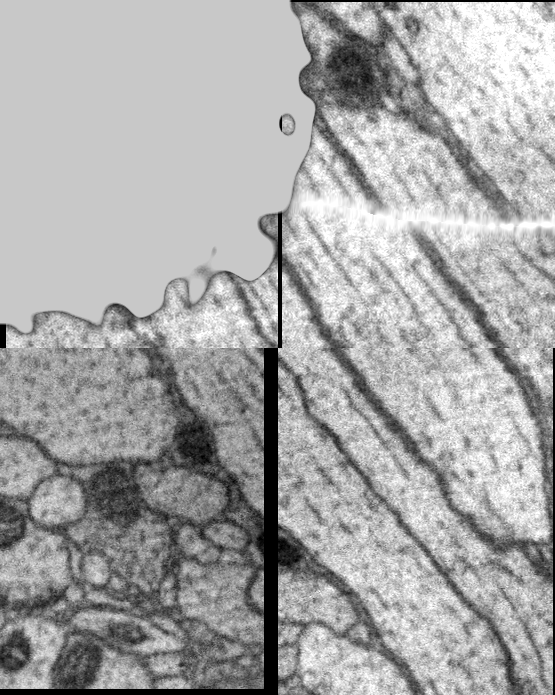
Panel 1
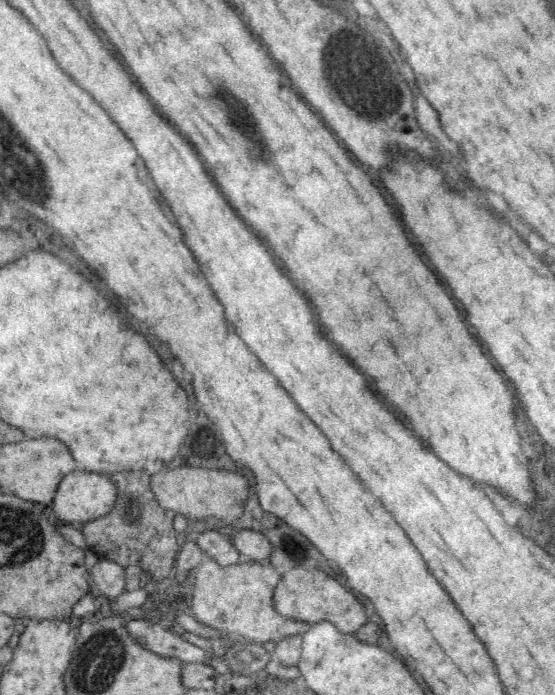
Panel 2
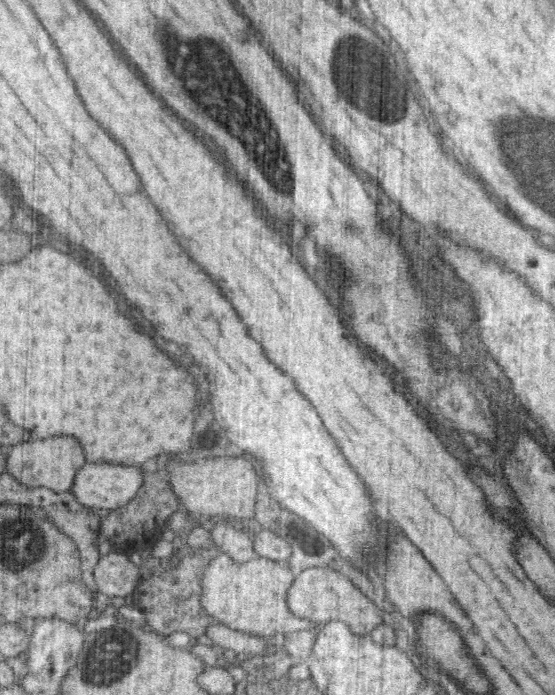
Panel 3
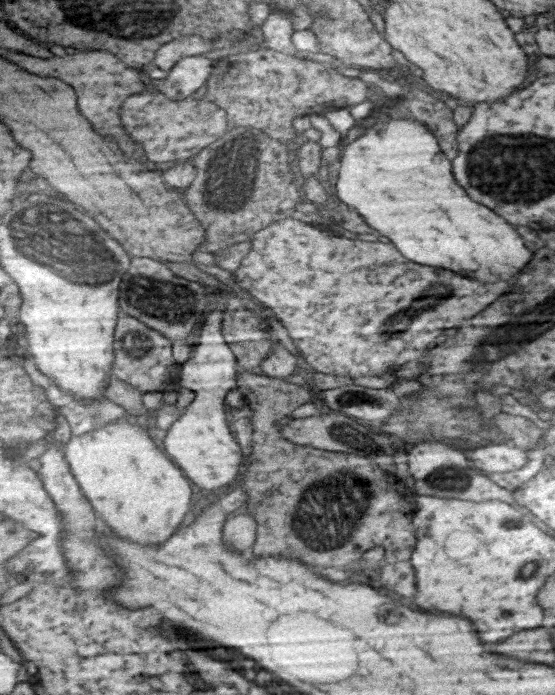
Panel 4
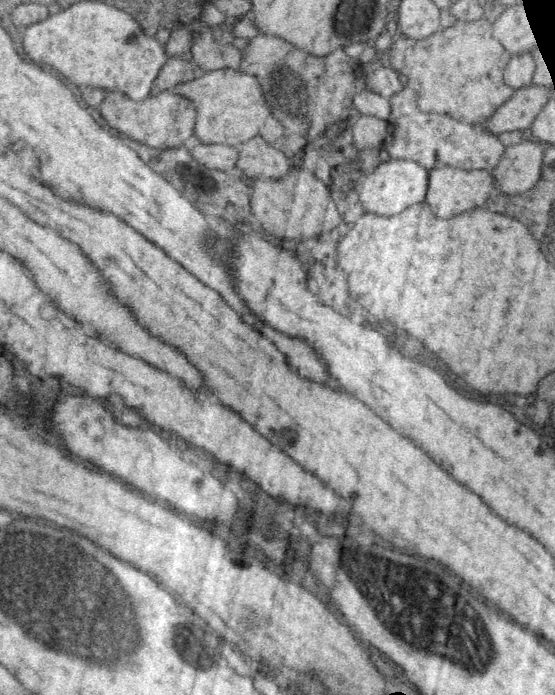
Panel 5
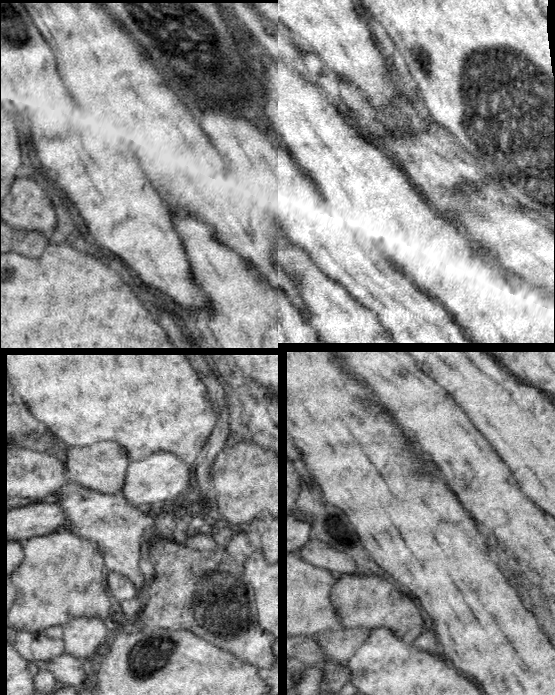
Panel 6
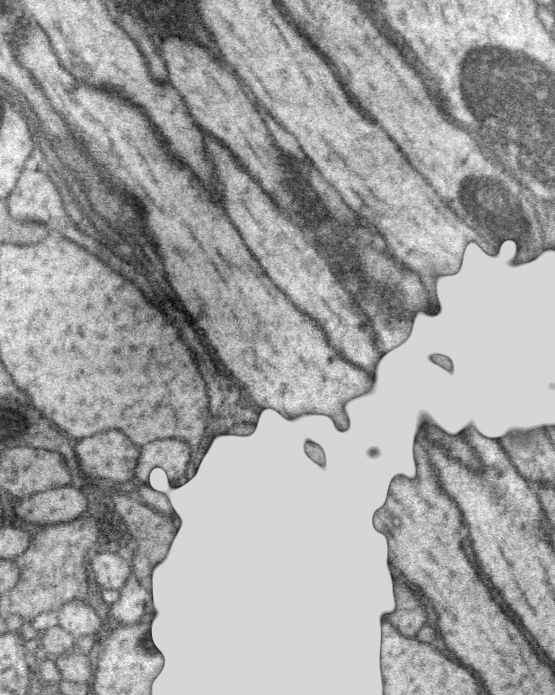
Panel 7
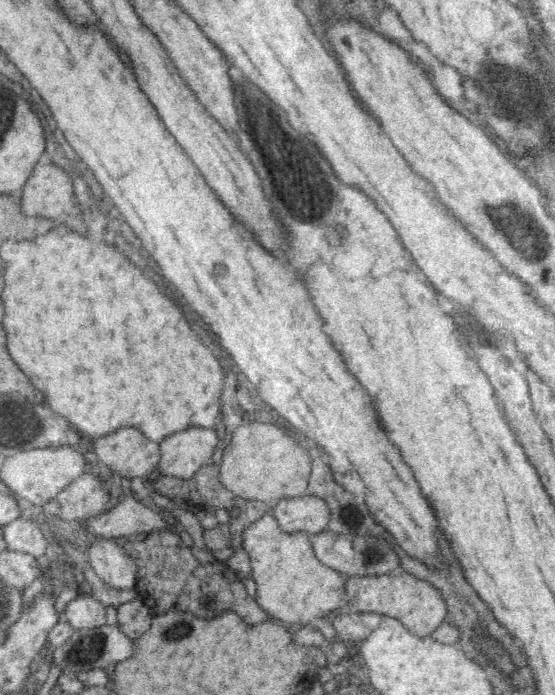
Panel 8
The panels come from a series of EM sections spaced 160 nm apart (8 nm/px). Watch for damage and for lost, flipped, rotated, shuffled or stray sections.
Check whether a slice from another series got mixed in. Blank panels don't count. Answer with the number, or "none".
4

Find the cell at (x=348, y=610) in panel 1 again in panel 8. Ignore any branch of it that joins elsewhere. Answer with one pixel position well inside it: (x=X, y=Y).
(x=420, y=608)

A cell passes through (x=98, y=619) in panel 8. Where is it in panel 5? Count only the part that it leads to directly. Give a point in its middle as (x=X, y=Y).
(x=416, y=14)

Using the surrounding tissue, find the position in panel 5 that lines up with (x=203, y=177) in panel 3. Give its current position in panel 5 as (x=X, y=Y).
(x=391, y=495)

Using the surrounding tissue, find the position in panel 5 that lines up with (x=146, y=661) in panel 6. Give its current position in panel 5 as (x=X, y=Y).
(x=345, y=17)

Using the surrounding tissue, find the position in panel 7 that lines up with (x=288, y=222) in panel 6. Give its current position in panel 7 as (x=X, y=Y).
(x=283, y=228)

